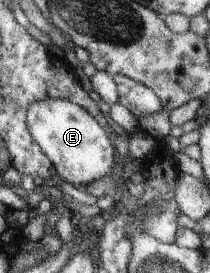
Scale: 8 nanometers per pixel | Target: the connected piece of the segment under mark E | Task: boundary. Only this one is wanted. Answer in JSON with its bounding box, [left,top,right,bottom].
[28,97,113,190]

